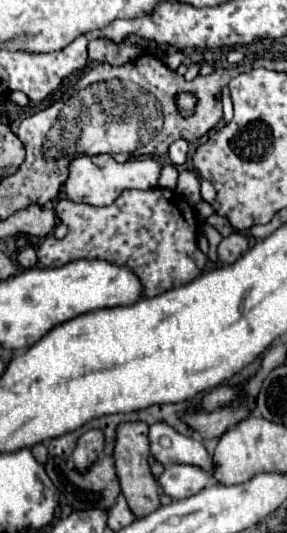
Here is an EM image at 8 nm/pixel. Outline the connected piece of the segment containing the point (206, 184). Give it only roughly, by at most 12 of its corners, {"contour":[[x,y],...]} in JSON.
{"contour":[[200,180],[202,200],[213,204],[216,192],[212,183]]}

